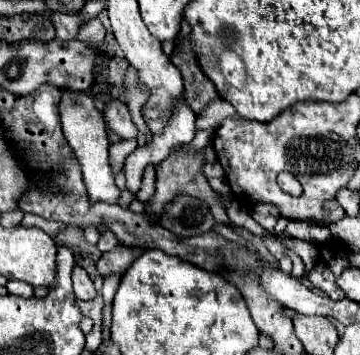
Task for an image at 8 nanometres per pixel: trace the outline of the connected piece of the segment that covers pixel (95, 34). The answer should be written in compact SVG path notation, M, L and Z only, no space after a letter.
M91 19L87 25L81 25L81 29L77 33L79 41L91 43L91 45L99 45L103 41L103 37L105 37L105 29L99 19Z

